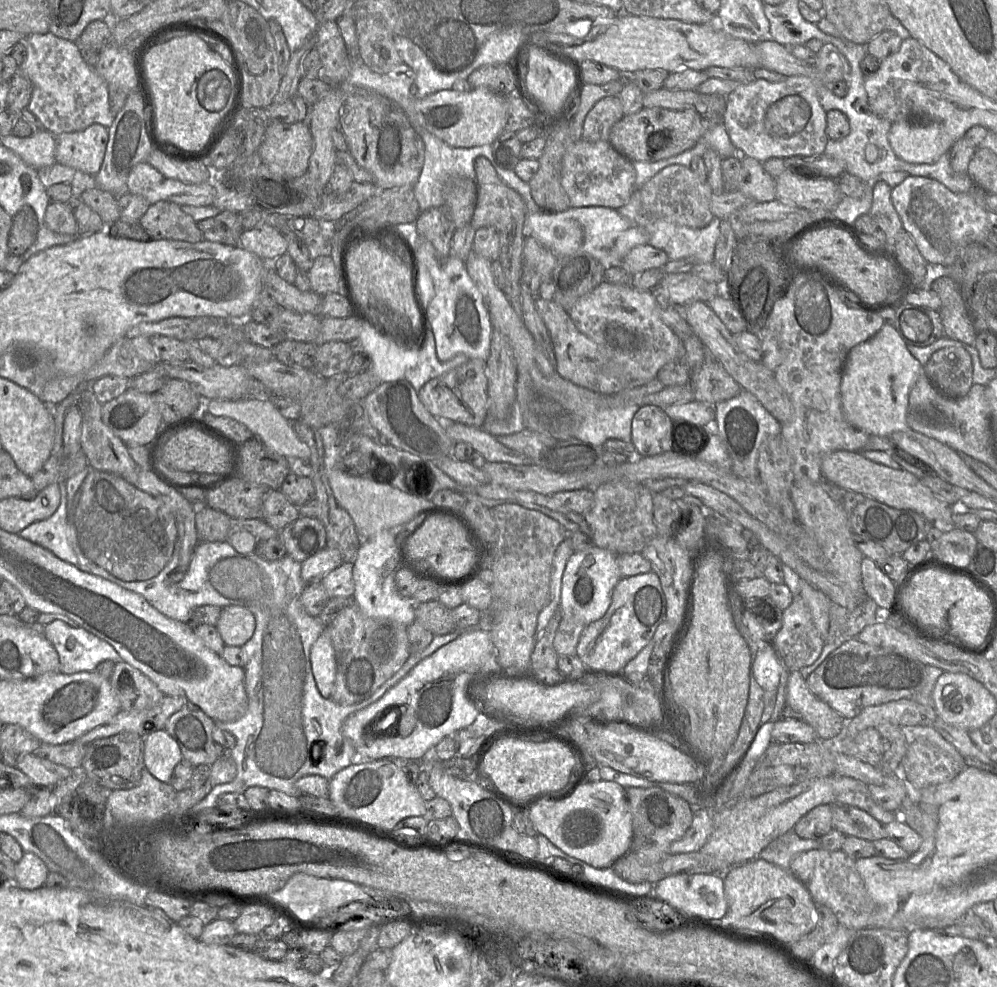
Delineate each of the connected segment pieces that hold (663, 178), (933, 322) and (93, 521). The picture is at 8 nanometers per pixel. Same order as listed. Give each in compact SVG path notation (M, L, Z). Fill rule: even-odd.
M672 165L664 168L637 189L641 197L641 214L650 221L664 221L690 228L703 228L714 218L710 211L713 191L689 167Z
M904 304L895 311L894 328L907 345L926 347L944 335L938 311Z
M90 469L81 491L73 521L68 524L68 541L75 554L80 549L91 562L126 582L145 581L157 576L169 563L178 536L176 518L164 502L118 475L95 469Z

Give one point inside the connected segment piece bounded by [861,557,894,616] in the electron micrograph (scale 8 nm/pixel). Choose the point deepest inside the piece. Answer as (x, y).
(879, 587)

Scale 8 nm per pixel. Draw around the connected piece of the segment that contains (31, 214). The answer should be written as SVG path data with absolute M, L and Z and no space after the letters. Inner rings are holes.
M25 208L12 220L8 239L9 253L14 256L23 256L36 241L39 227L37 216L32 208Z

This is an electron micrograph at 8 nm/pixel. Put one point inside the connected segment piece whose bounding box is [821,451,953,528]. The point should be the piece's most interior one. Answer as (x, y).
(899, 489)

